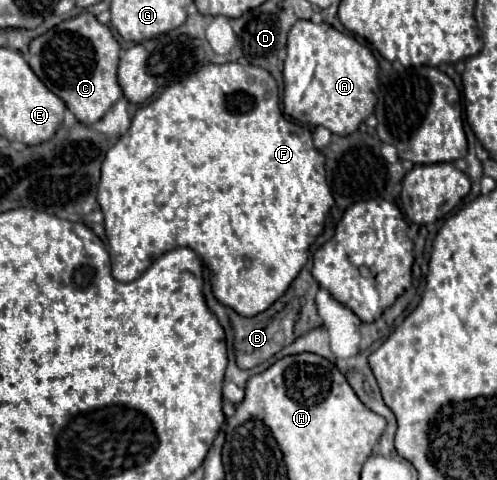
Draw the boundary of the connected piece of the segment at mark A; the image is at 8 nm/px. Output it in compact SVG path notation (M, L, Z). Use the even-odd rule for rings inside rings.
M300 19L292 25L288 33L288 55L284 61L284 113L294 121L322 125L336 135L350 135L358 129L358 125L374 113L376 105L376 89L378 89L378 63L370 47L358 43L352 35L344 35L328 23L312 23Z

